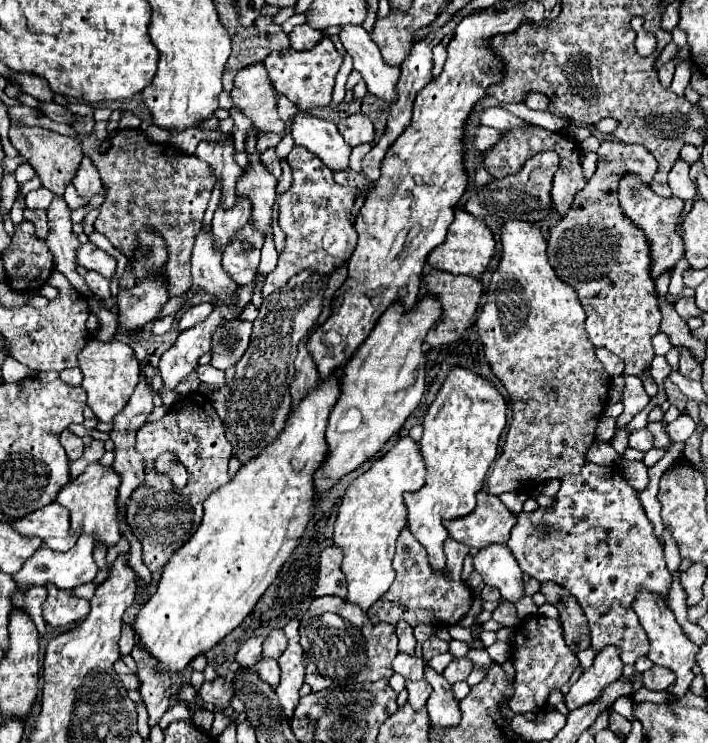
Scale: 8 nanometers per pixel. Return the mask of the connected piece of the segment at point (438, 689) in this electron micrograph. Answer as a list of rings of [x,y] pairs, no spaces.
[[[425,664],[425,680],[433,686],[433,692],[427,700],[427,712],[431,718],[431,724],[435,726],[455,726],[459,724],[459,702],[455,700],[451,692],[451,684],[437,674],[429,664]]]

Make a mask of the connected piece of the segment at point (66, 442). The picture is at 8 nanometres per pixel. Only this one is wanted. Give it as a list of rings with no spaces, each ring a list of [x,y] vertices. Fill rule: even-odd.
[[[63,430],[63,432],[61,432],[61,444],[63,444],[69,460],[77,460],[77,458],[83,454],[83,448],[85,448],[83,440],[81,440],[79,436],[71,434],[69,430]]]

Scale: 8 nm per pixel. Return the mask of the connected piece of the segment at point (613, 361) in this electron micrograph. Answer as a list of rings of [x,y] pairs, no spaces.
[[[599,348],[599,350],[597,350],[597,358],[603,362],[605,372],[607,372],[611,378],[615,378],[615,376],[623,374],[623,362],[621,362],[615,354],[611,354],[611,352],[607,352],[607,350]]]

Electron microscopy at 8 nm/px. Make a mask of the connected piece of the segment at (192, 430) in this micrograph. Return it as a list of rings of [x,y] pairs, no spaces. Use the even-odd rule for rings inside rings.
[[[191,392],[189,400],[179,400],[159,422],[149,422],[137,432],[135,450],[145,460],[145,482],[127,500],[127,524],[131,526],[137,540],[143,544],[143,562],[151,572],[161,570],[171,554],[179,550],[199,528],[203,518],[203,502],[231,478],[227,474],[227,464],[231,458],[231,444],[227,444],[223,424],[209,400],[201,392]],[[161,452],[177,452],[179,460],[189,470],[187,486],[175,488],[167,478],[153,472],[153,462]]]

